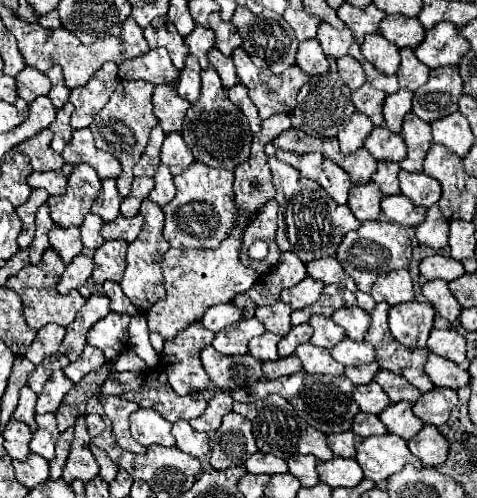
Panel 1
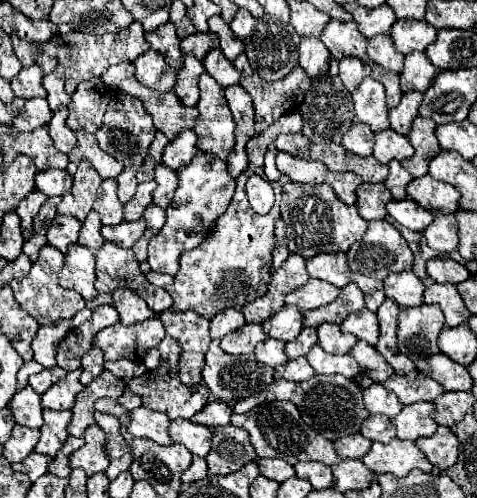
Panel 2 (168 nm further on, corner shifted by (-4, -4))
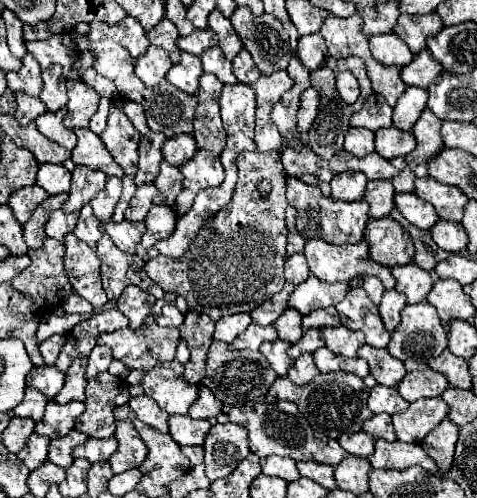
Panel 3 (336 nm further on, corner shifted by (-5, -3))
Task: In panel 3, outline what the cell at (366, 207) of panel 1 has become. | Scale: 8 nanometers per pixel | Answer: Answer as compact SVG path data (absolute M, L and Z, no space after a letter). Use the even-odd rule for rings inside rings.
M367 181L363 199L369 203L369 217L371 219L387 217L395 207L393 197L395 197L395 191L391 181Z

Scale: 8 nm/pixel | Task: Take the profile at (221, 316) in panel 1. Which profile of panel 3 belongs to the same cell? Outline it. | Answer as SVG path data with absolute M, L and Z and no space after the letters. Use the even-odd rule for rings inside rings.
M235 313L235 315L229 315L229 317L221 317L215 323L213 339L231 343L239 333L243 333L249 327L249 323L251 323L249 313Z

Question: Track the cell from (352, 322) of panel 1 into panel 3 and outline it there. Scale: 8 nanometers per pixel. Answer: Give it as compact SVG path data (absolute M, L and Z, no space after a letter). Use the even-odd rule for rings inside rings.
M355 287L347 293L347 297L337 303L337 313L341 315L341 323L353 331L363 331L367 345L387 347L391 335L385 331L379 311L367 293L361 287Z

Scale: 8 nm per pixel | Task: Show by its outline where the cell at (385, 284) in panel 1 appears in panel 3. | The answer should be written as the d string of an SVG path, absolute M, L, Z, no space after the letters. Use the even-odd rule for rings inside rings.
M415 263L399 265L391 269L397 285L395 289L407 297L407 303L421 303L433 287L433 279L427 271L419 269Z

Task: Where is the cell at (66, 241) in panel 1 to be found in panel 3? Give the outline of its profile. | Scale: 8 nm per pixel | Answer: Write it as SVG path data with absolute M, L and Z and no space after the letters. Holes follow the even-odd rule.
M61 209L51 211L49 221L45 223L45 233L47 233L47 237L53 237L53 239L57 239L57 241L63 243L65 235L67 235L67 233L73 233L77 219L79 219L79 213L77 213L77 211L75 211L75 213L63 213Z

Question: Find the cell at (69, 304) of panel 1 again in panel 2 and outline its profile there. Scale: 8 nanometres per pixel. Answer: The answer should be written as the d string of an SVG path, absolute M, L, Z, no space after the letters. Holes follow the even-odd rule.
M46 244L42 246L38 260L32 264L28 276L20 278L20 280L12 280L10 288L14 290L14 298L18 300L18 304L30 314L34 316L34 320L38 324L52 324L58 318L72 318L76 312L80 312L84 308L84 300L78 296L78 292L72 290L64 290L58 284L58 272L62 268L62 260L64 254L60 250L56 250L54 246Z

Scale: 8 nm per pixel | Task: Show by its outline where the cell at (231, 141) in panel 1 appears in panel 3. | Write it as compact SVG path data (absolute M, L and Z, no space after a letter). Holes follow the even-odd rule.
M203 73L197 91L199 105L195 109L193 137L199 149L211 151L213 155L221 155L227 141L227 133L223 129L221 113L219 113L221 87L223 83L217 77L213 77L213 73Z

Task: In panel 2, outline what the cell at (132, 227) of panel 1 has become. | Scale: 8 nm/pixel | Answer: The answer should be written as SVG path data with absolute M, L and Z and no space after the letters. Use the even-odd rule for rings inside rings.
M140 218L136 222L120 222L116 226L102 226L102 236L120 248L132 248L146 230L146 222Z

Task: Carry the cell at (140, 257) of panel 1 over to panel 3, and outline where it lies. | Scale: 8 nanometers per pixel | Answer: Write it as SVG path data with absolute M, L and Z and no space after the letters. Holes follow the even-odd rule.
M153 205L145 217L147 231L143 233L139 245L137 245L137 257L147 259L147 251L161 239L167 239L175 229L177 215L173 215L173 209L167 205Z

